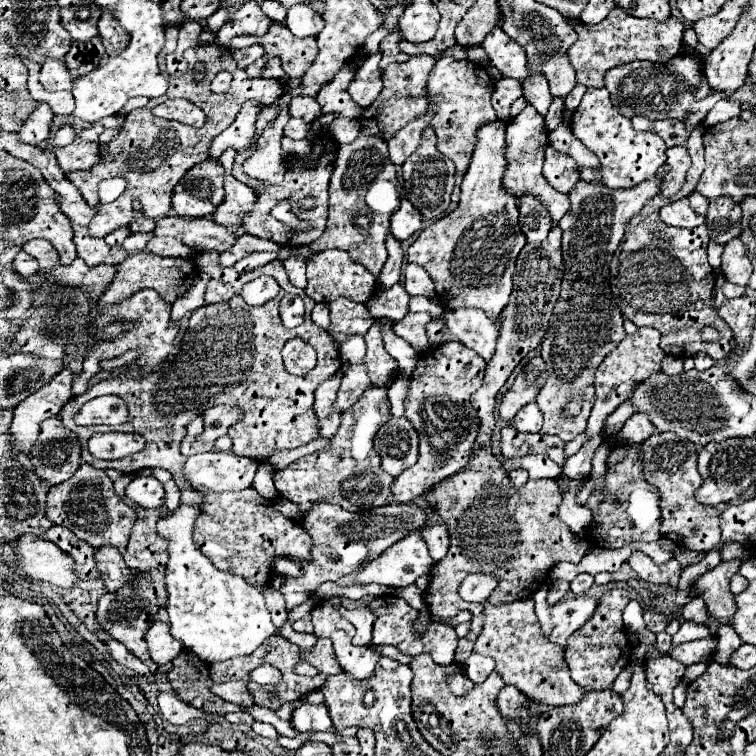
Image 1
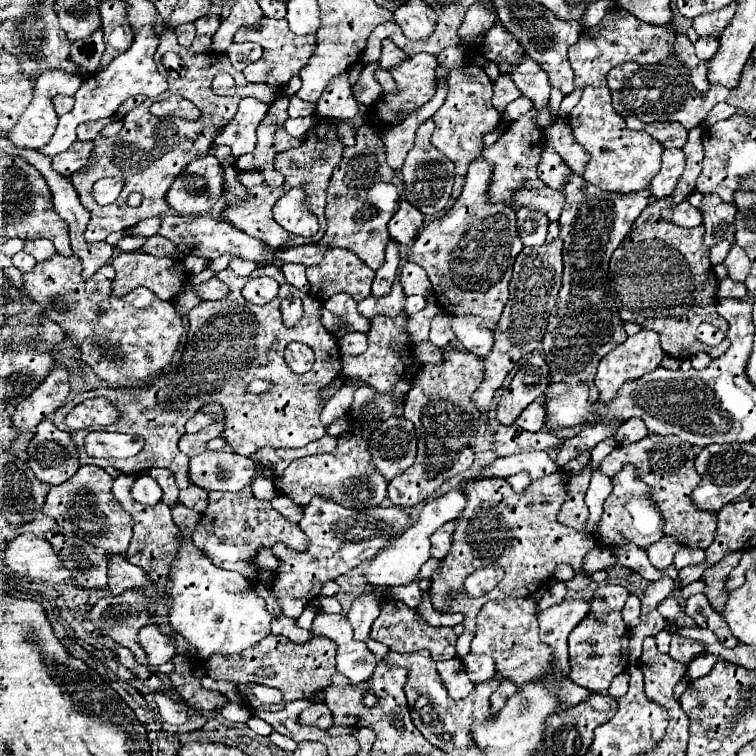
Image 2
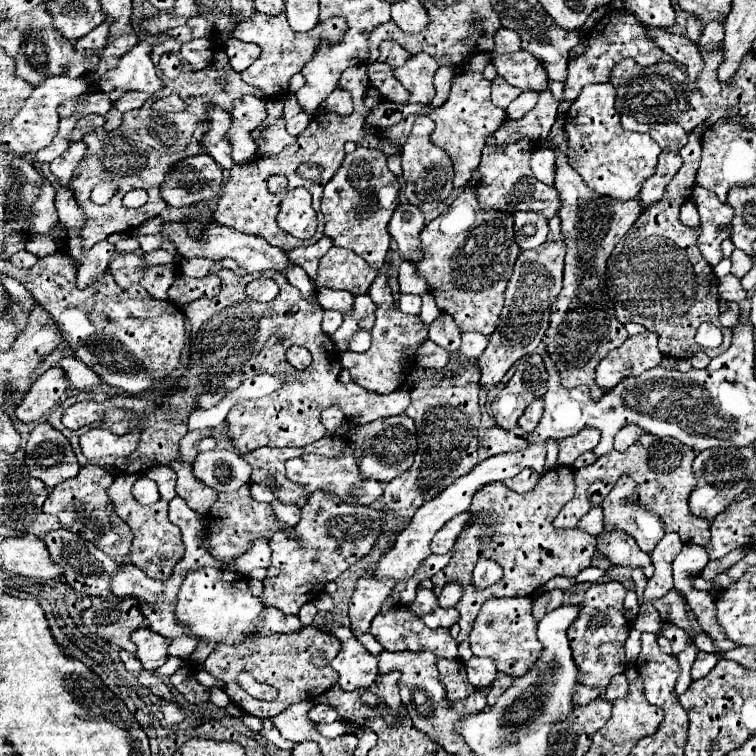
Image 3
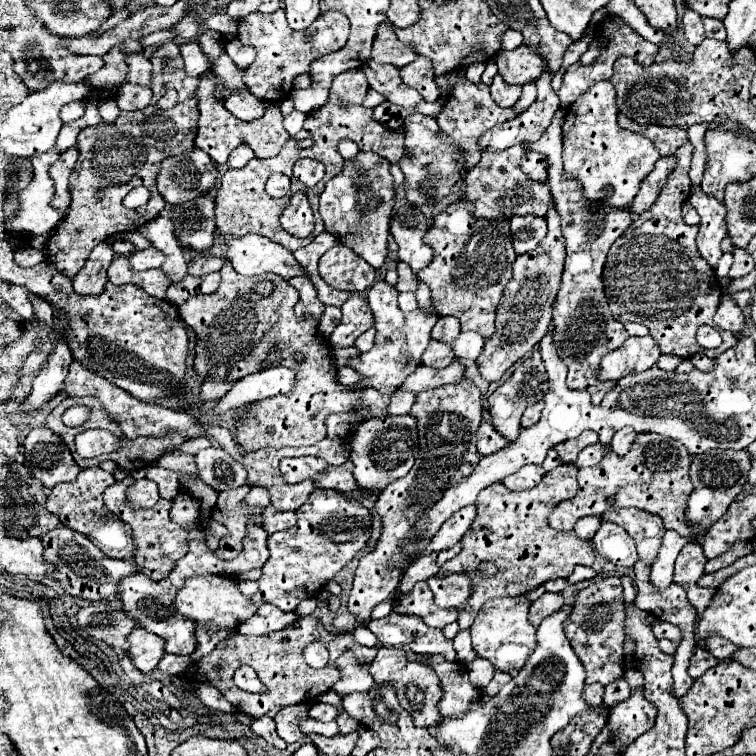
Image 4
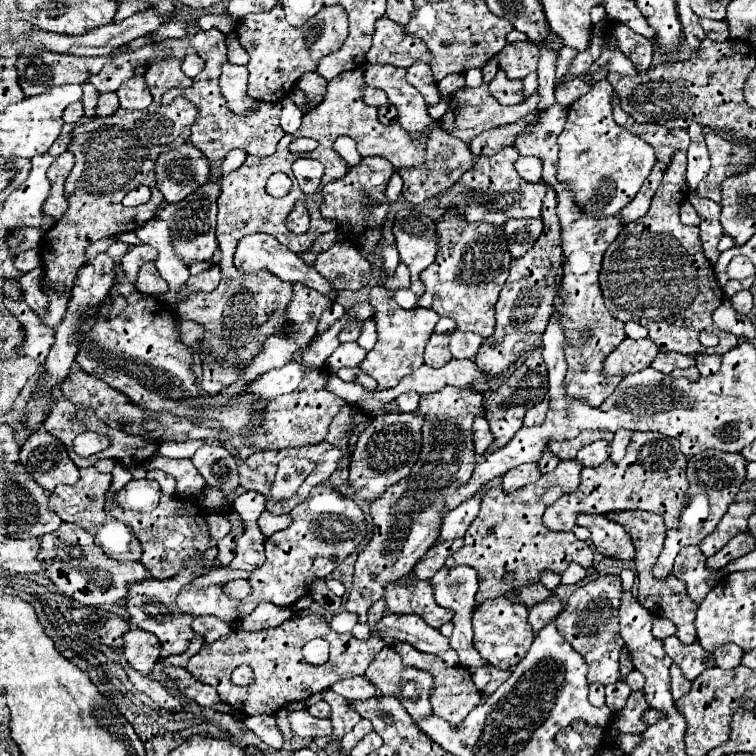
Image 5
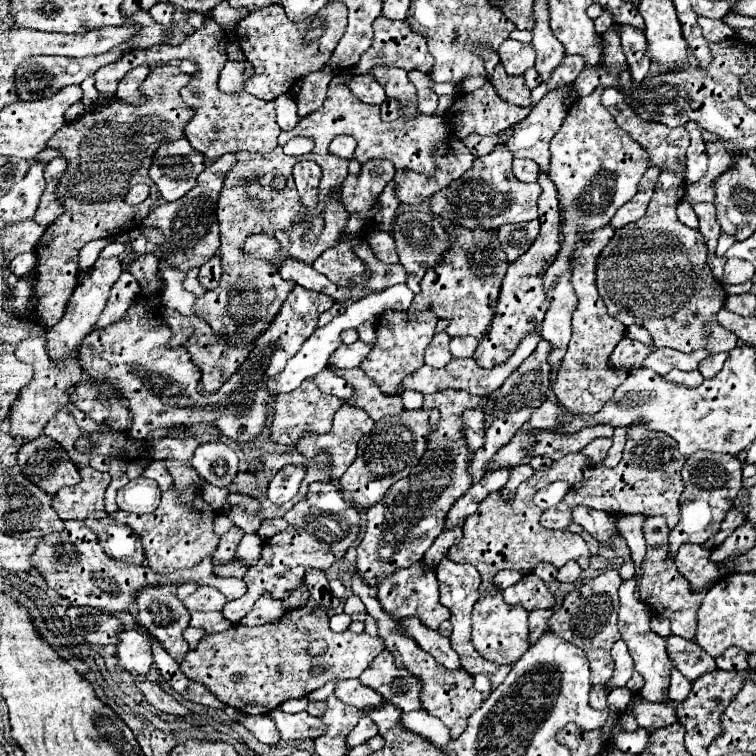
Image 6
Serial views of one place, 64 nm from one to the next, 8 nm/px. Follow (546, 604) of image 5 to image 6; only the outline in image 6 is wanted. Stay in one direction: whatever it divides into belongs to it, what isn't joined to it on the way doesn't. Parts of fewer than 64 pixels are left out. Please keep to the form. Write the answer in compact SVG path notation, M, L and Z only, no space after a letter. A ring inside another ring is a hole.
M552 608L530 612L530 618L528 618L528 622L530 622L530 644L534 644L542 636L542 632L548 630L548 620L552 614L554 614Z

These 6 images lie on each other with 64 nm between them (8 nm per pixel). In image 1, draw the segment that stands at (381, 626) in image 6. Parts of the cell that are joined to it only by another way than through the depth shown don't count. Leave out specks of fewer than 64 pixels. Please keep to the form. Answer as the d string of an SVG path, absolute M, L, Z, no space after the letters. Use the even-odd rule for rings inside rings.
M464 674L450 676L450 678L448 678L448 684L450 684L450 688L452 688L454 694L466 694L466 692L474 686L472 680L468 680L468 676L464 676Z

